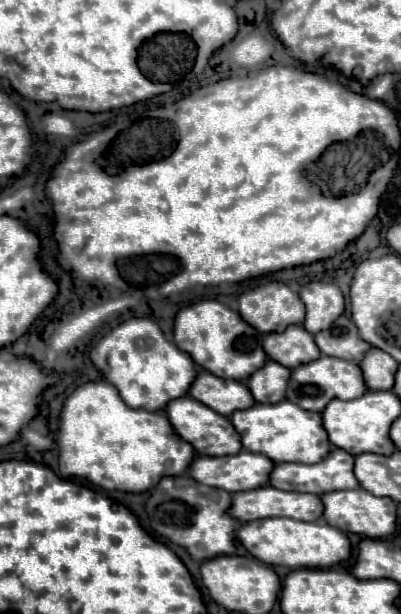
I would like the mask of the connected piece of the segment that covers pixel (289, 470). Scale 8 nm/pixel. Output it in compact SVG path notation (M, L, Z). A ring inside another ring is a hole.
M334 448L328 458L324 458L322 462L316 464L300 464L300 462L292 462L292 464L276 464L276 468L272 470L270 476L270 486L280 488L280 490L294 490L294 492L310 492L310 494L326 494L326 492L334 492L334 490L350 490L350 488L358 488L358 480L354 476L354 456L348 454L346 450Z

